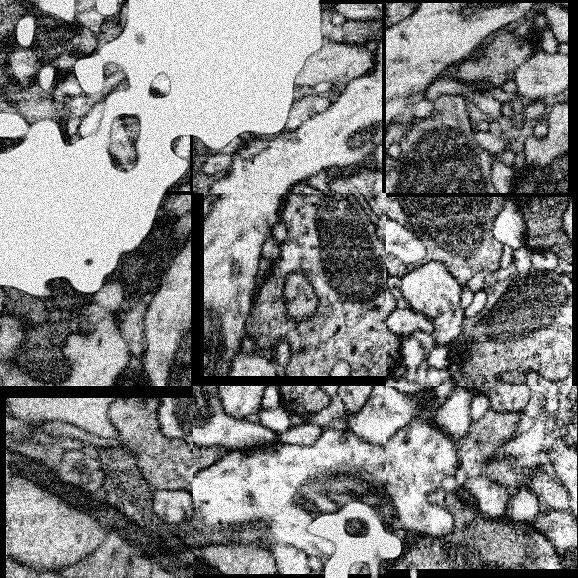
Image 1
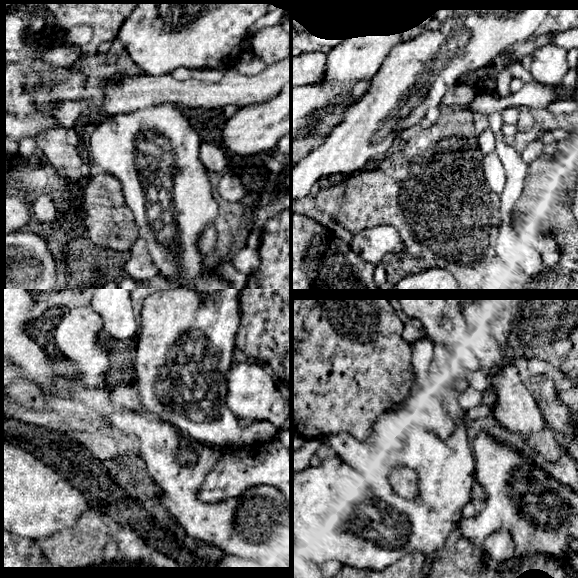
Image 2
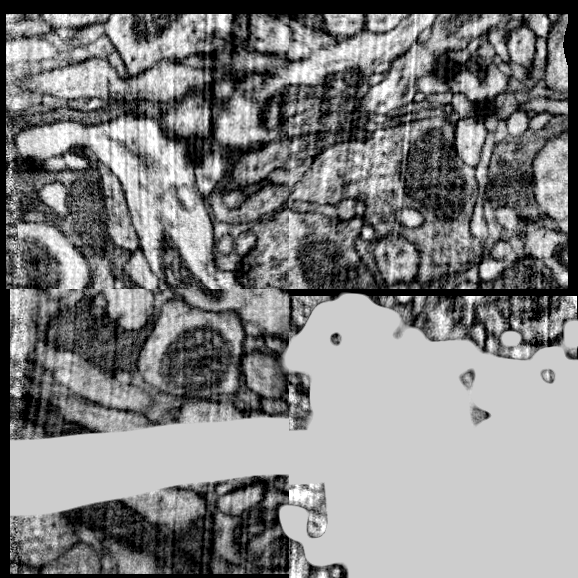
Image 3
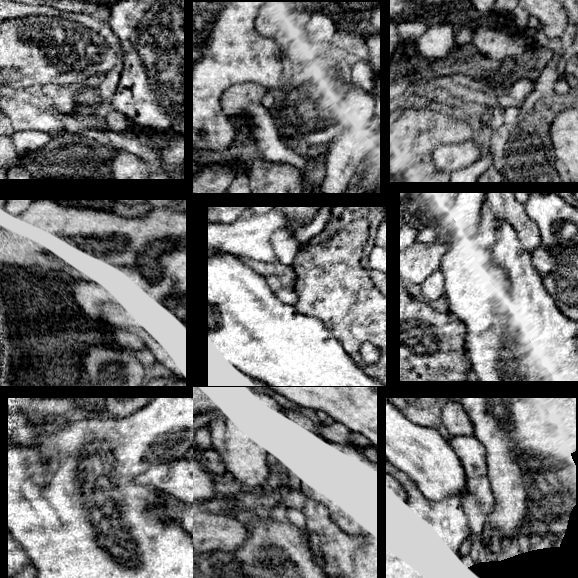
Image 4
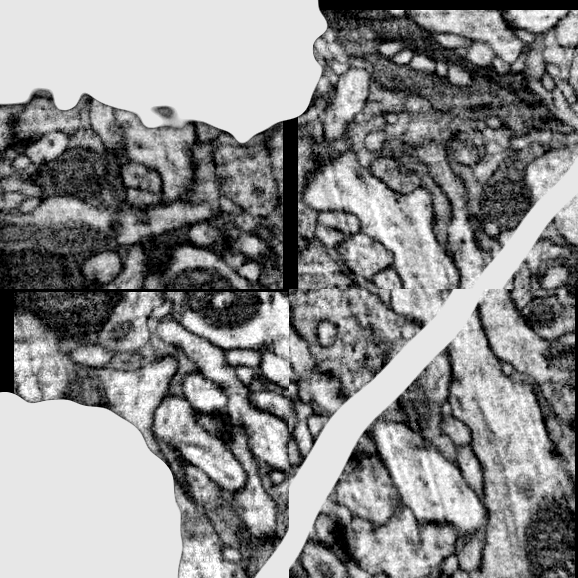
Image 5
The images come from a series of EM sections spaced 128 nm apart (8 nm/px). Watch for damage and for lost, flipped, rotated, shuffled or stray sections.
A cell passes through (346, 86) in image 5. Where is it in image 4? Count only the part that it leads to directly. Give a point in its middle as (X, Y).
(344, 160)

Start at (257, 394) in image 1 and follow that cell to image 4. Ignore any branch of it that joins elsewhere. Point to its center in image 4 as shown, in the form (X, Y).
(243, 445)

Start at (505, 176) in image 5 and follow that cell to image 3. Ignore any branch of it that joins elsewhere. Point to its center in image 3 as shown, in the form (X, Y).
(511, 171)

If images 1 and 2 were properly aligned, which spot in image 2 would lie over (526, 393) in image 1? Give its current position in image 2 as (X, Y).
(537, 420)

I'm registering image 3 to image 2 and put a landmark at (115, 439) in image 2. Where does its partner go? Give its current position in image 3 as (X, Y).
(131, 413)

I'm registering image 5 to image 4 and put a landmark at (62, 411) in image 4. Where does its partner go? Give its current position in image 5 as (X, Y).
(56, 372)

